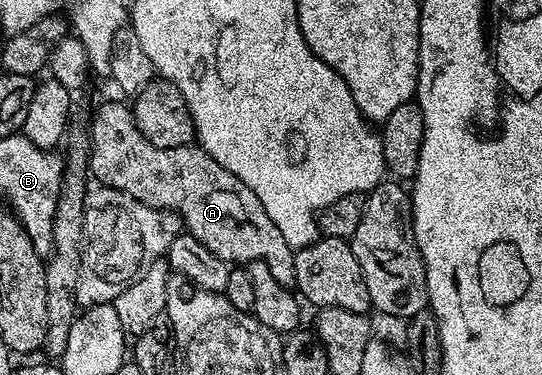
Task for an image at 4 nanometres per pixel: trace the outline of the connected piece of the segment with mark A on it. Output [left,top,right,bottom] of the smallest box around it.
[88,100,296,289]

